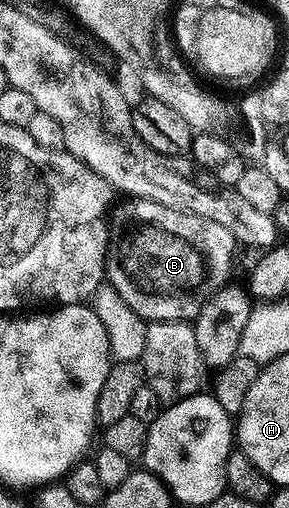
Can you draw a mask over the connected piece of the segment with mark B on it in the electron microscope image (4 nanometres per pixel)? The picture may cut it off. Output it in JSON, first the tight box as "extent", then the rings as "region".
{"extent":[105,198,236,322],"region":[[[126,198],[123,201],[123,204],[119,208],[117,205],[113,209],[112,215],[108,220],[110,226],[110,243],[106,250],[105,279],[120,294],[120,298],[124,298],[124,302],[128,302],[128,306],[132,306],[132,310],[136,310],[136,314],[140,314],[143,320],[147,322],[167,320],[193,321],[194,317],[200,314],[200,310],[204,306],[206,299],[214,295],[219,288],[223,287],[229,281],[226,279],[230,276],[230,267],[234,264],[234,248],[236,249],[234,233],[229,232],[224,226],[219,226],[216,222],[208,222],[208,218],[184,214],[180,210],[172,210],[168,206],[160,206],[160,202],[136,200],[133,198]]]}

